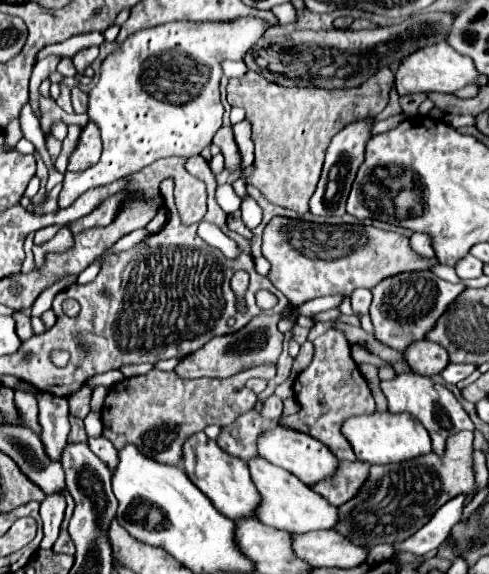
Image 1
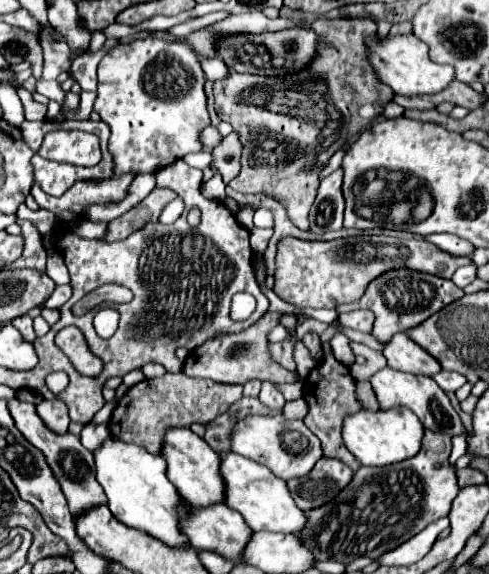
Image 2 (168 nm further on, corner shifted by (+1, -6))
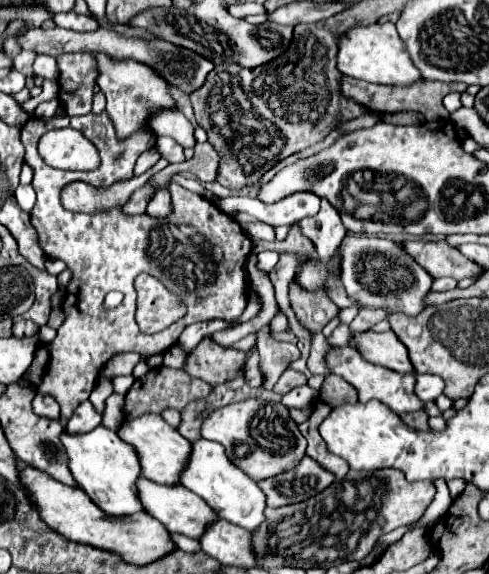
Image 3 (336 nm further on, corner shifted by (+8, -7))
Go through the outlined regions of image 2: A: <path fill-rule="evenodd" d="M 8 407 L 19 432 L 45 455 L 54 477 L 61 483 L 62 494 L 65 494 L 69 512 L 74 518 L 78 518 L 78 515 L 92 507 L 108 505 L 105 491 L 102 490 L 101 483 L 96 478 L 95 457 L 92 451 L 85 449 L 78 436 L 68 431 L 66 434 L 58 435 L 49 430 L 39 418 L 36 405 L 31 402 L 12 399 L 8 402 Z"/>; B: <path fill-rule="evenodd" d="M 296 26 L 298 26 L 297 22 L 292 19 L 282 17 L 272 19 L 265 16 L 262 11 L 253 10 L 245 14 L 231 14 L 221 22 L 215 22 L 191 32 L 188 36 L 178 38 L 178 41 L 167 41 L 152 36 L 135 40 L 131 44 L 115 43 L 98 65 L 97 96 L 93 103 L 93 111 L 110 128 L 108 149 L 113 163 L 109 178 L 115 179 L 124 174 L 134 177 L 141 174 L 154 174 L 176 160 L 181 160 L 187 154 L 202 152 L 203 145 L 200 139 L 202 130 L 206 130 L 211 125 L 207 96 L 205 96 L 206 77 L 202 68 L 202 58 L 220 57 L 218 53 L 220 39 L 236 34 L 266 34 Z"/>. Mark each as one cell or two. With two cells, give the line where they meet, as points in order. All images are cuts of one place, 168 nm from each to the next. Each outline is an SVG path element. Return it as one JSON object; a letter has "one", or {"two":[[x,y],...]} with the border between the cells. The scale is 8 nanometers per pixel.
{"A":"one","B":"one"}

